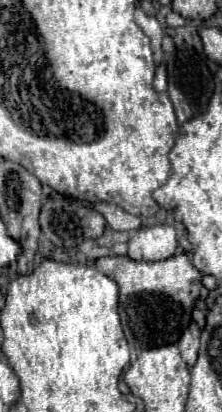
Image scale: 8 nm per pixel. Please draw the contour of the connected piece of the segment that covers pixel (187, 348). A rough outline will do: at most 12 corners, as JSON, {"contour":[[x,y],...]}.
{"contour":[[189,323],[177,347],[191,367],[199,349],[199,327]]}

